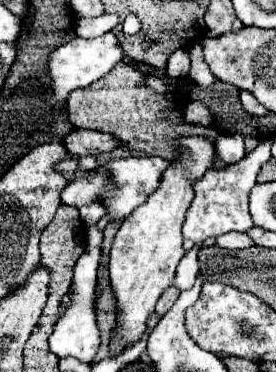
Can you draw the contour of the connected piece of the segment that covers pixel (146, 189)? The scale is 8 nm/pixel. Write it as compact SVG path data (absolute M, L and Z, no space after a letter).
M129 156L129 158L115 158L107 162L99 162L93 170L93 178L77 178L77 182L69 182L61 192L61 202L73 208L89 206L89 202L101 202L107 208L109 222L123 222L133 214L149 192L161 184L161 174L169 168L169 160L157 156Z

